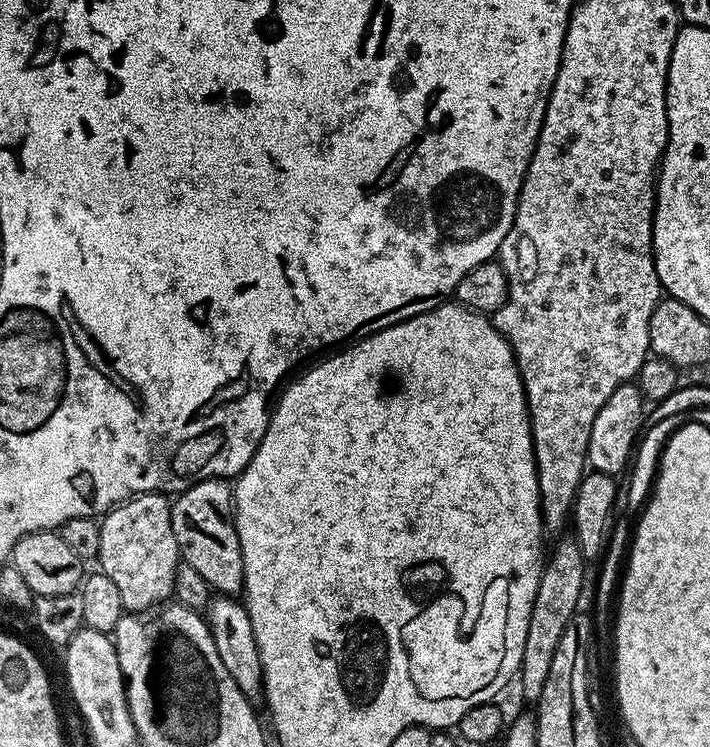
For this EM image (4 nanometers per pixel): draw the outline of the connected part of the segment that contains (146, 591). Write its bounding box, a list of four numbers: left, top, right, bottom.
[98,492,181,614]

